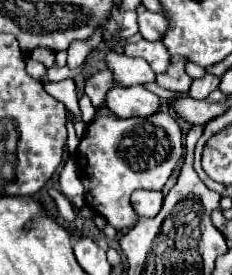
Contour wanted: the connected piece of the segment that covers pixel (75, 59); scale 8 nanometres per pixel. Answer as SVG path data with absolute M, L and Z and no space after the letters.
M97 29L97 33L93 37L89 37L89 41L73 41L73 45L69 45L67 53L67 67L69 69L77 69L83 65L85 57L95 49L95 45L99 45L103 41L103 29Z

